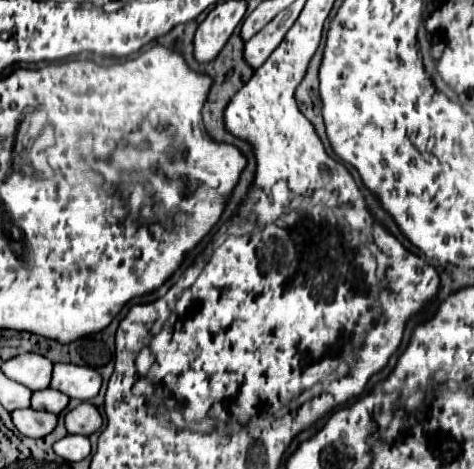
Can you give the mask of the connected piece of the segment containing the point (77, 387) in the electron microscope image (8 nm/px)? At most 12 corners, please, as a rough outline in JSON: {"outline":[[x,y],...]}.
{"outline":[[55,363],[51,387],[93,399],[101,375],[91,367]]}

